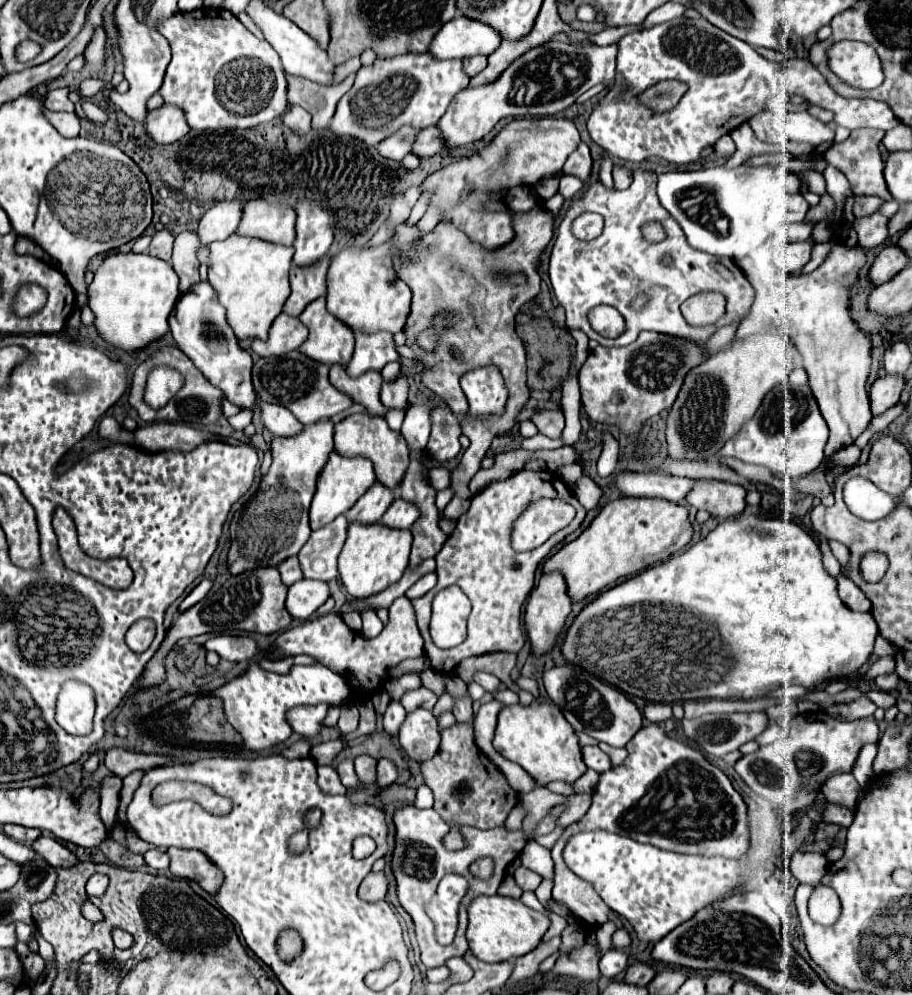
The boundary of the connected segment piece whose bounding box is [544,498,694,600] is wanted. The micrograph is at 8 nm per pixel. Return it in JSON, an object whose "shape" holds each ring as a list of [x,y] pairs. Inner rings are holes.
{"shape":[[[618,498],[600,508],[590,526],[572,542],[564,544],[544,564],[544,572],[564,572],[572,600],[584,600],[620,578],[634,576],[642,570],[666,562],[682,550],[694,536],[688,508],[662,498]]]}

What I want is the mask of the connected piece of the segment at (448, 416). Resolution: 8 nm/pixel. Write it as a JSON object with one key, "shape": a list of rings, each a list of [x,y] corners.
{"shape":[[[446,404],[436,406],[432,410],[432,434],[426,446],[428,454],[438,462],[452,460],[462,448],[458,442],[460,434],[462,434],[460,422],[450,412],[450,408]]]}

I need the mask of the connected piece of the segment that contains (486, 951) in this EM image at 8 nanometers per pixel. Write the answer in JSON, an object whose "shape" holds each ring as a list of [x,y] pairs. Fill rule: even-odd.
{"shape":[[[478,896],[468,906],[468,930],[466,938],[472,954],[482,962],[502,962],[528,954],[534,950],[546,930],[550,928],[550,918],[546,912],[536,912],[522,904],[520,900],[508,896]]]}

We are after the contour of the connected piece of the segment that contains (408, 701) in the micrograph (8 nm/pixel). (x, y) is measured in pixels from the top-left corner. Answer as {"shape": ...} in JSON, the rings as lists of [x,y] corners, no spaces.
{"shape":[[[420,686],[420,688],[416,688],[416,690],[408,690],[408,692],[404,692],[404,696],[400,698],[402,706],[406,708],[406,712],[412,712],[412,710],[416,710],[416,708],[432,710],[434,704],[436,704],[436,700],[438,700],[438,696],[436,696],[432,690],[424,688],[424,686]]]}

